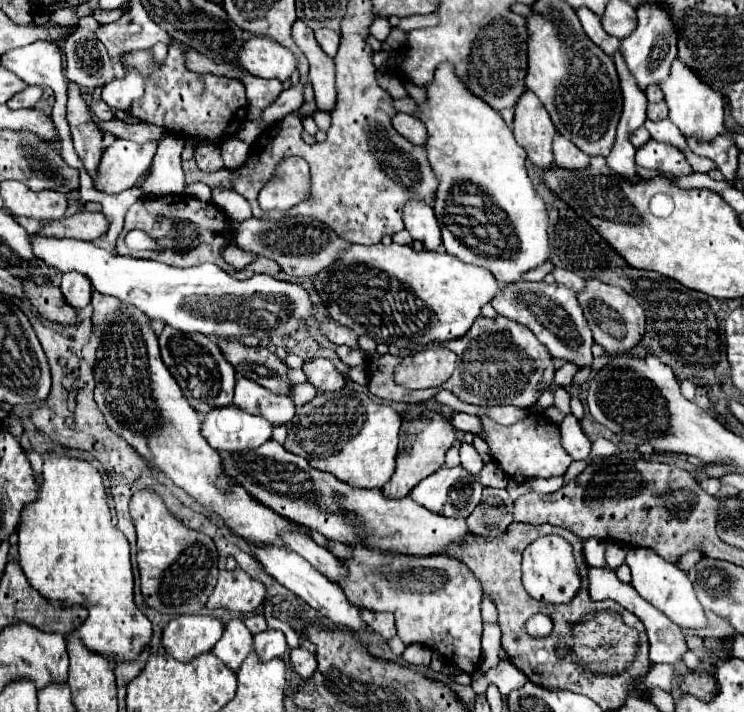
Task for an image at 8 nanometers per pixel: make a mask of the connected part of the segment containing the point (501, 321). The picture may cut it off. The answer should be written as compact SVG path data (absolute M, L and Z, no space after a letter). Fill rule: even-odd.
M498 316L494 320L490 318L478 318L474 326L458 340L446 344L458 358L456 358L456 370L454 374L442 384L442 388L454 392L462 402L478 404L478 406L502 406L512 404L518 408L530 408L538 402L540 392L546 390L554 380L554 362L548 354L548 350L538 342L538 338L522 324L508 320L504 316Z

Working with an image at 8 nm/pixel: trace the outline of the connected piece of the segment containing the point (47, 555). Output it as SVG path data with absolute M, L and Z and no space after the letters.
M44 452L42 484L36 500L22 510L18 538L20 566L30 584L50 600L88 608L88 618L78 626L82 642L98 654L134 660L150 642L152 626L134 604L128 540L112 524L104 478L92 462Z

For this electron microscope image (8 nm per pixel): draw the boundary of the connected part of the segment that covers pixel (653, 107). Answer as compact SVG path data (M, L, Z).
M658 102L658 104L648 104L648 120L658 122L668 118L668 106L666 102Z

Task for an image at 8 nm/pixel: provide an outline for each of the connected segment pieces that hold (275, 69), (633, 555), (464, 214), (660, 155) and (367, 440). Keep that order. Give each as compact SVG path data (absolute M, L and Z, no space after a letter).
M252 36L250 40L246 40L246 46L242 46L242 54L238 56L242 58L242 66L246 66L252 76L266 80L276 78L280 82L290 80L298 64L296 54L290 48L274 42L272 38Z
M634 548L626 554L626 564L632 570L632 586L638 590L642 598L646 598L654 608L664 612L674 624L686 630L702 630L708 628L708 618L698 602L692 582L688 580L686 572L676 568L674 564L666 562L662 556L654 554L650 548Z
M450 64L438 66L434 82L426 88L426 92L428 100L426 104L420 104L418 118L428 128L426 150L430 164L440 178L434 212L442 230L446 252L454 254L466 264L476 264L490 270L502 286L524 280L526 272L542 266L550 258L548 208L528 178L526 152L516 144L512 130L502 120L500 112L490 110L486 102L474 98L474 94L470 94L466 86L458 82Z
M650 140L636 152L636 164L646 170L662 170L664 174L672 176L688 176L692 172L690 164L686 162L684 154L670 146L656 140Z
M344 386L336 392L318 392L312 402L296 406L286 450L306 458L314 468L350 482L350 486L382 488L396 468L400 426L402 418L392 406L378 404L368 394Z

